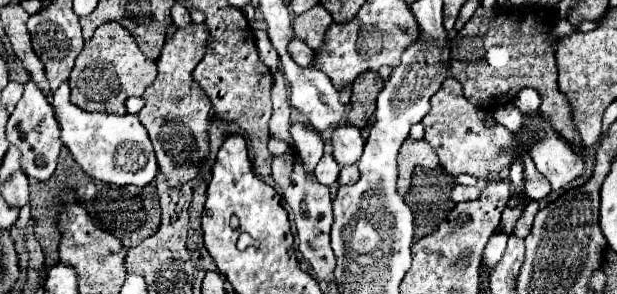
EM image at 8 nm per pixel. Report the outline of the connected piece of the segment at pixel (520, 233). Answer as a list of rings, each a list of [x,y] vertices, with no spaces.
[[[530,200],[528,206],[526,206],[526,210],[524,210],[524,216],[516,222],[516,228],[514,228],[514,234],[516,234],[518,238],[526,238],[526,236],[528,236],[528,232],[530,232],[530,228],[532,228],[532,222],[534,222],[534,216],[536,216],[538,210],[540,210],[538,202],[536,202],[536,200]]]

